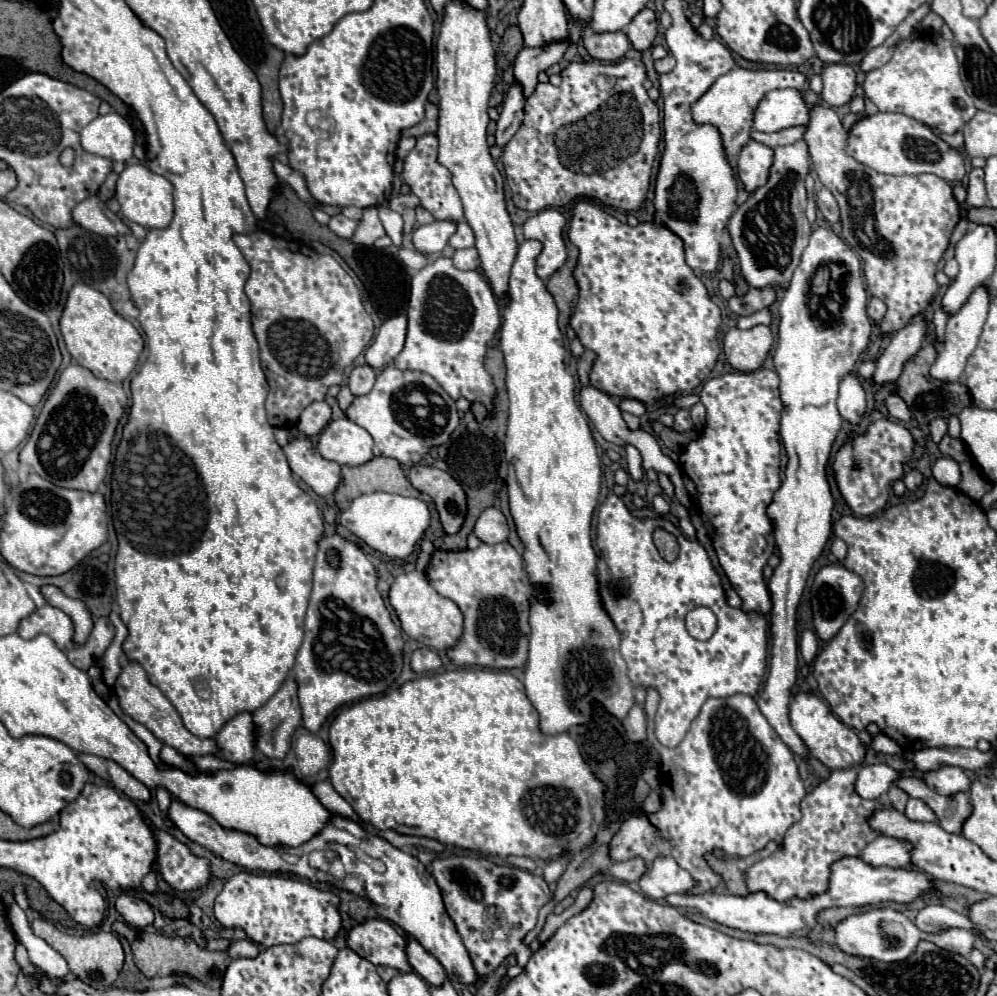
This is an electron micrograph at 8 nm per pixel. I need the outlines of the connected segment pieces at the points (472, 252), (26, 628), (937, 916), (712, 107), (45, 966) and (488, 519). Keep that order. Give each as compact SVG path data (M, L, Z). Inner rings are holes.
M474 247L470 249L460 249L452 255L452 263L456 269L462 269L462 271L470 271L470 269L478 269L480 261L478 261L478 253Z
M44 605L20 621L18 627L20 637L32 639L40 633L52 637L62 651L74 647L74 625L70 617L52 605Z
M926 905L916 915L916 927L926 931L926 933L936 933L936 931L950 929L950 927L970 929L976 925L972 925L966 915L960 915L960 913L956 913L944 905Z
M734 67L726 75L718 77L714 85L692 105L692 119L694 123L710 123L718 129L722 141L724 141L724 153L738 155L740 149L750 141L750 131L752 131L752 117L758 101L774 89L802 89L806 83L806 77L798 71L788 71L788 69L740 69Z
M14 903L10 907L10 921L14 927L14 933L18 935L20 943L26 947L30 961L40 967L44 973L48 973L52 979L64 979L68 975L68 965L60 953L56 953L44 939L36 937L30 929L30 923L26 919L26 913Z
M488 507L480 513L476 527L474 527L474 535L482 541L482 543L502 543L508 539L508 525L504 515L500 513L500 509L496 507Z

